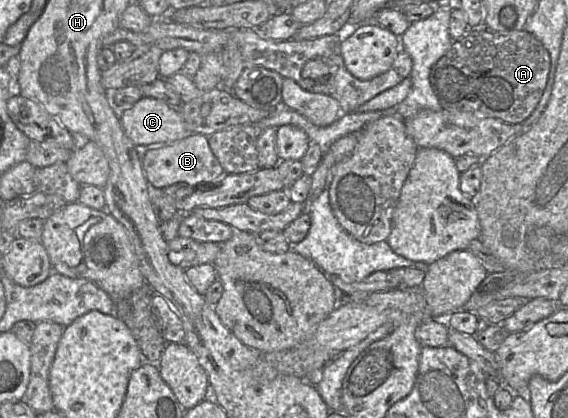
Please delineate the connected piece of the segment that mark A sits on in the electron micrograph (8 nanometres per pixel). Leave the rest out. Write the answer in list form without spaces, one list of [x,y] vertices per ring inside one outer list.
[[[473,28],[472,30],[468,30],[462,38],[453,41],[450,50],[443,57],[441,57],[432,67],[430,81],[431,86],[436,96],[438,97],[441,107],[443,109],[460,110],[471,112],[483,117],[498,118],[501,121],[509,124],[522,124],[535,110],[543,95],[544,89],[548,81],[550,66],[551,60],[549,52],[535,36],[525,30],[512,31],[508,33],[498,33],[491,31],[488,28]]]

